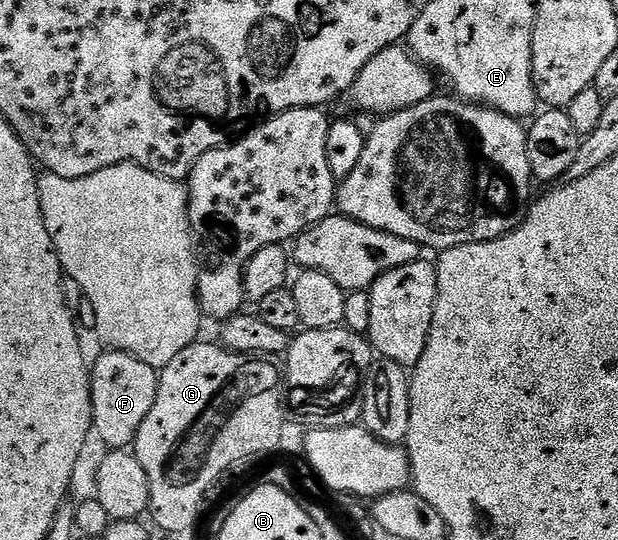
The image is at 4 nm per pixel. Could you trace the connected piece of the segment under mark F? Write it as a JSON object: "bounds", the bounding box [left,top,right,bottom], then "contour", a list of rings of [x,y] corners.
{"bounds":[90,350,159,450],"contour":[[[110,350],[104,353],[104,356],[97,357],[90,365],[93,432],[108,444],[108,449],[127,450],[134,445],[137,430],[141,430],[141,422],[145,422],[149,410],[153,410],[159,372],[133,358],[133,354]]]}

